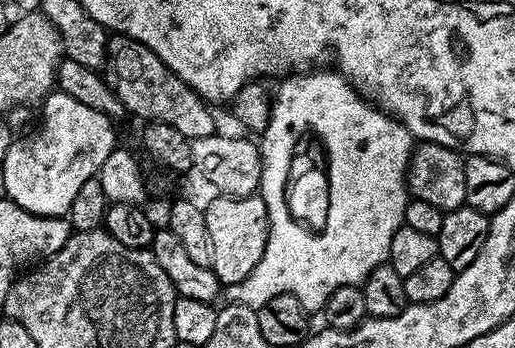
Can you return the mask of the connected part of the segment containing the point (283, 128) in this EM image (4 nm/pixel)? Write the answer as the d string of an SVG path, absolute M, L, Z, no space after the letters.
M302 71L277 82L278 93L276 89L272 97L268 127L260 135L260 145L294 145L294 133L298 133L298 129L306 129L306 125L310 125L310 129L318 129L318 133L326 137L326 145L338 145L338 149L332 151L334 173L330 175L332 195L324 206L326 226L322 233L309 233L293 217L290 209L280 213L280 219L274 219L274 213L268 213L270 226L264 255L260 255L260 263L252 267L248 279L225 286L224 297L229 304L243 305L256 311L264 307L268 299L287 293L296 295L296 299L300 299L300 303L308 311L321 311L328 303L328 295L332 295L336 287L361 286L368 275L376 271L376 267L387 264L386 256L388 246L392 243L392 235L396 235L396 231L406 220L406 168L410 166L416 138L395 117L383 113L377 105L364 99L341 73L310 72L314 71Z

